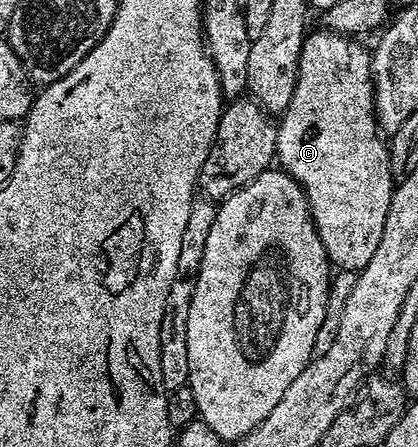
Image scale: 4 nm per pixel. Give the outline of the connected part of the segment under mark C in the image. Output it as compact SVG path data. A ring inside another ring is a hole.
M319 30L309 31L304 37L304 45L300 51L300 77L294 86L294 98L290 98L290 106L278 120L276 129L276 160L283 171L290 173L304 188L308 199L308 205L312 211L312 217L316 223L318 236L322 238L322 246L326 246L326 254L329 261L337 269L345 272L359 272L374 258L374 250L378 250L378 242L382 242L382 230L386 226L386 214L390 210L392 193L394 191L394 177L390 170L390 158L388 157L388 145L385 137L381 135L380 125L376 123L376 103L374 102L374 90L372 89L372 53L366 47L360 45L359 39L342 36L338 32Z

